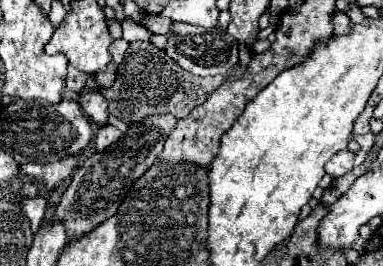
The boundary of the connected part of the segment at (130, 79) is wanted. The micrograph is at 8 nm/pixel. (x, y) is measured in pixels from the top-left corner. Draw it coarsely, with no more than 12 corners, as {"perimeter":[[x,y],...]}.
{"perimeter":[[130,43],[108,111],[132,125],[186,119],[226,77],[178,69],[164,49]]}

